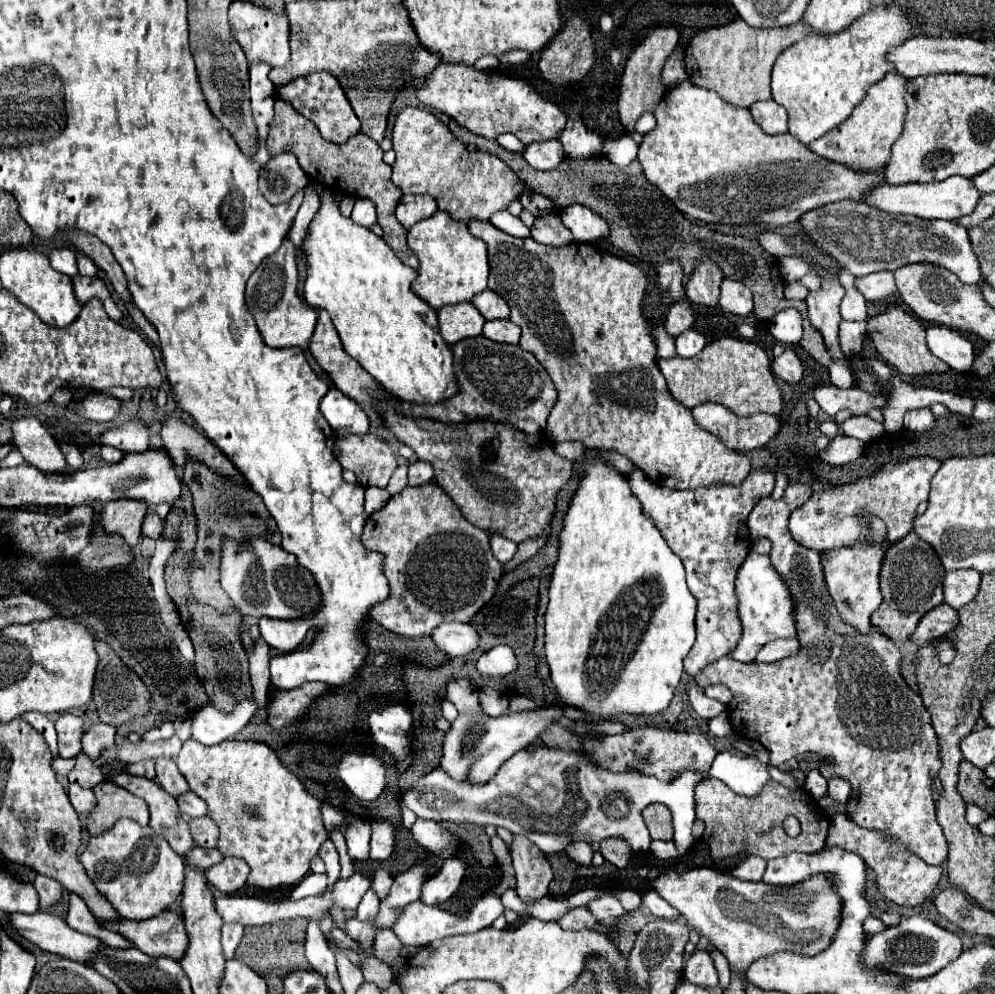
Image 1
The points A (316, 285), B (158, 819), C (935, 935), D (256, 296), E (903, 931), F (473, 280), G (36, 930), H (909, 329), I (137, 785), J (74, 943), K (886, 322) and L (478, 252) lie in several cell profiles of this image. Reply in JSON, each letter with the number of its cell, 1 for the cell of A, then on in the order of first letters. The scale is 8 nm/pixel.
{"A":1,"B":2,"C":3,"D":4,"E":3,"F":5,"G":6,"H":7,"I":2,"J":6,"K":7,"L":5}

